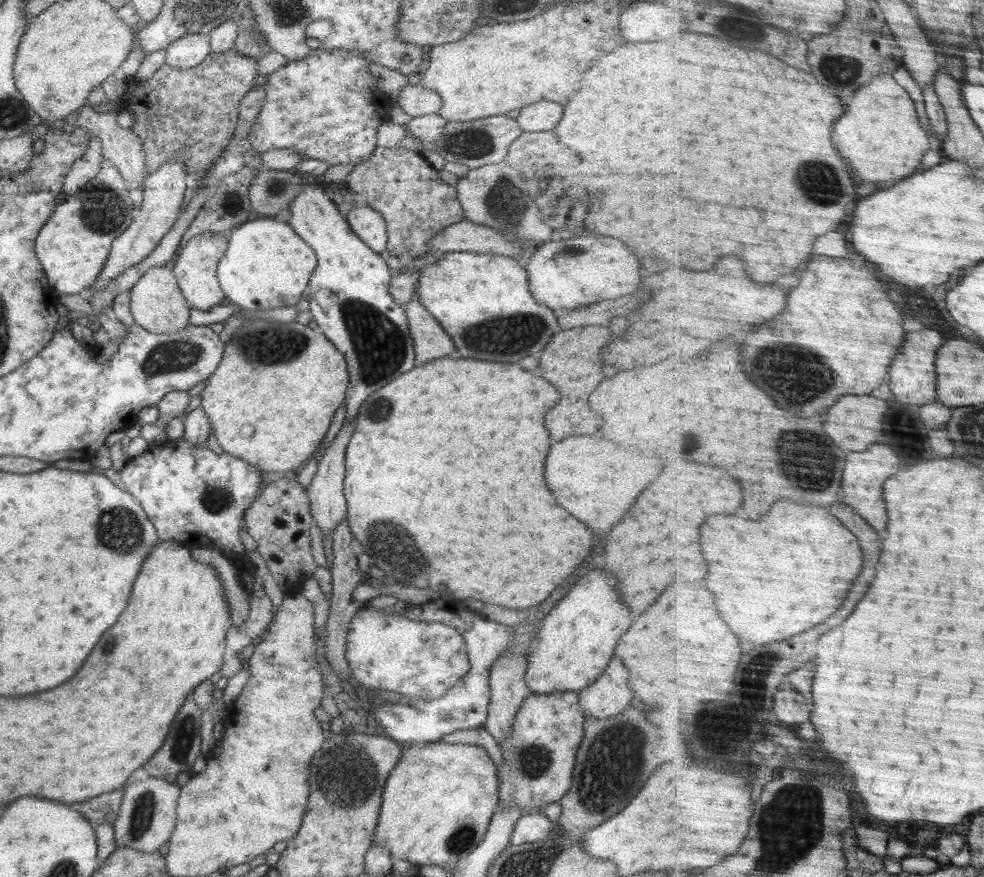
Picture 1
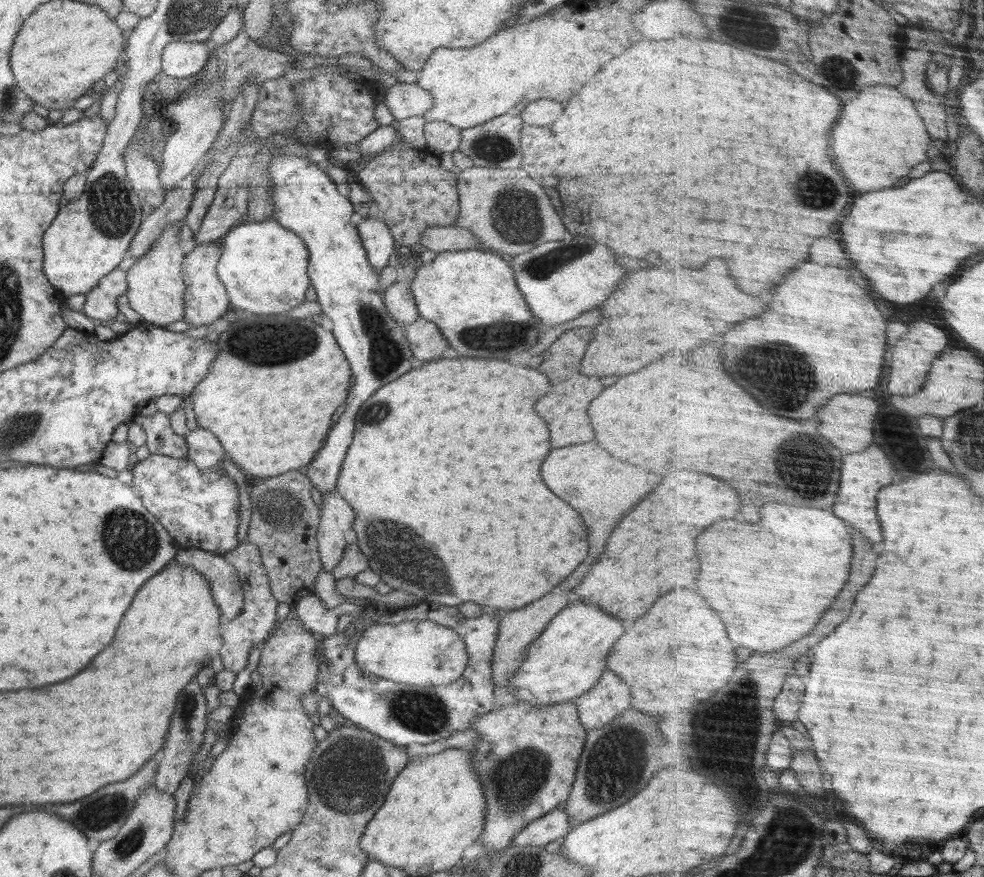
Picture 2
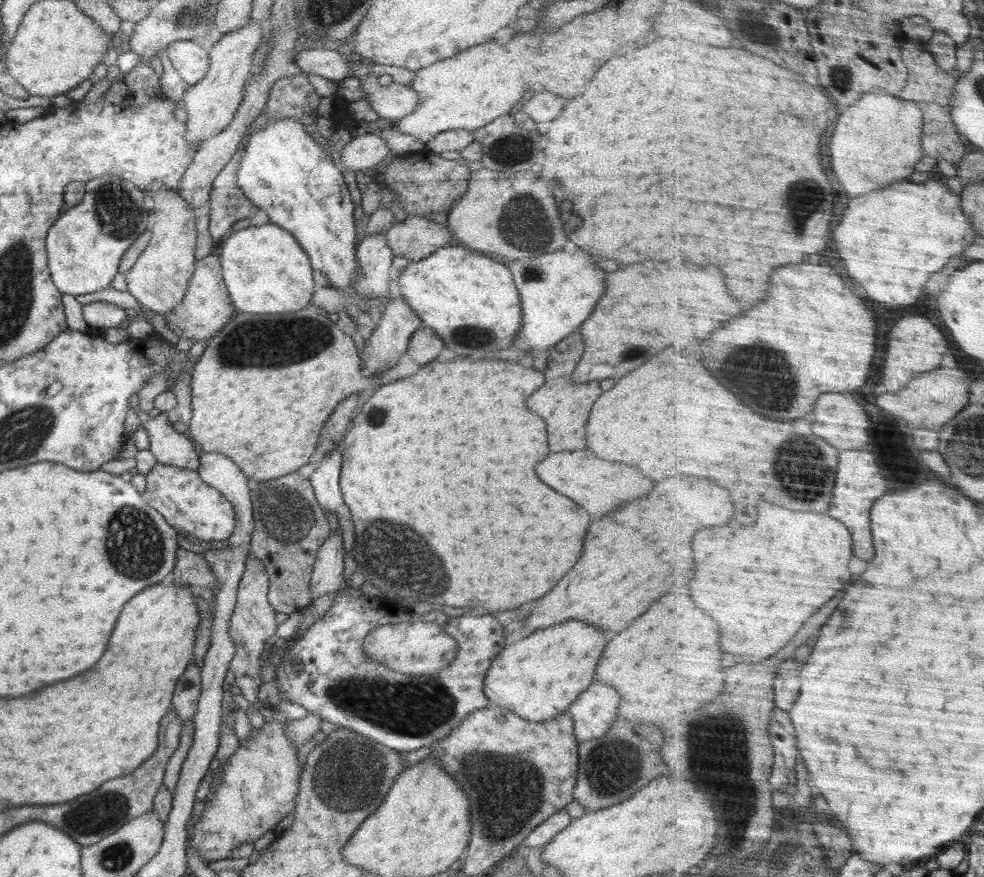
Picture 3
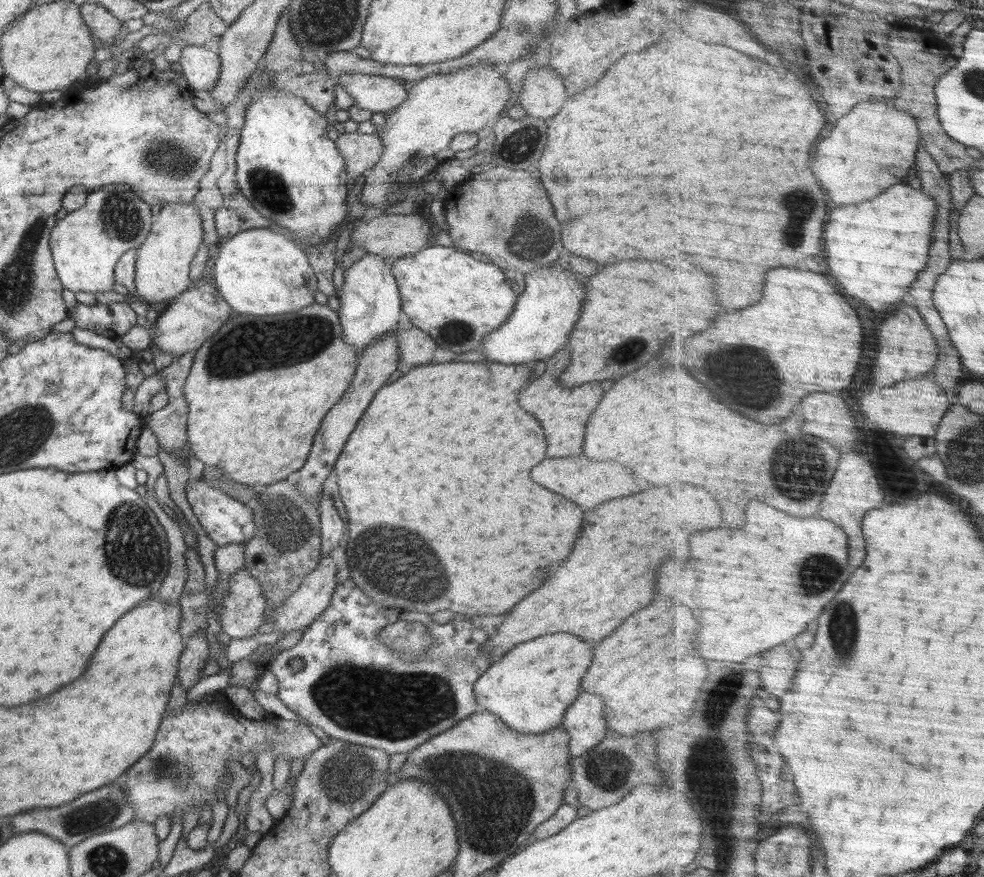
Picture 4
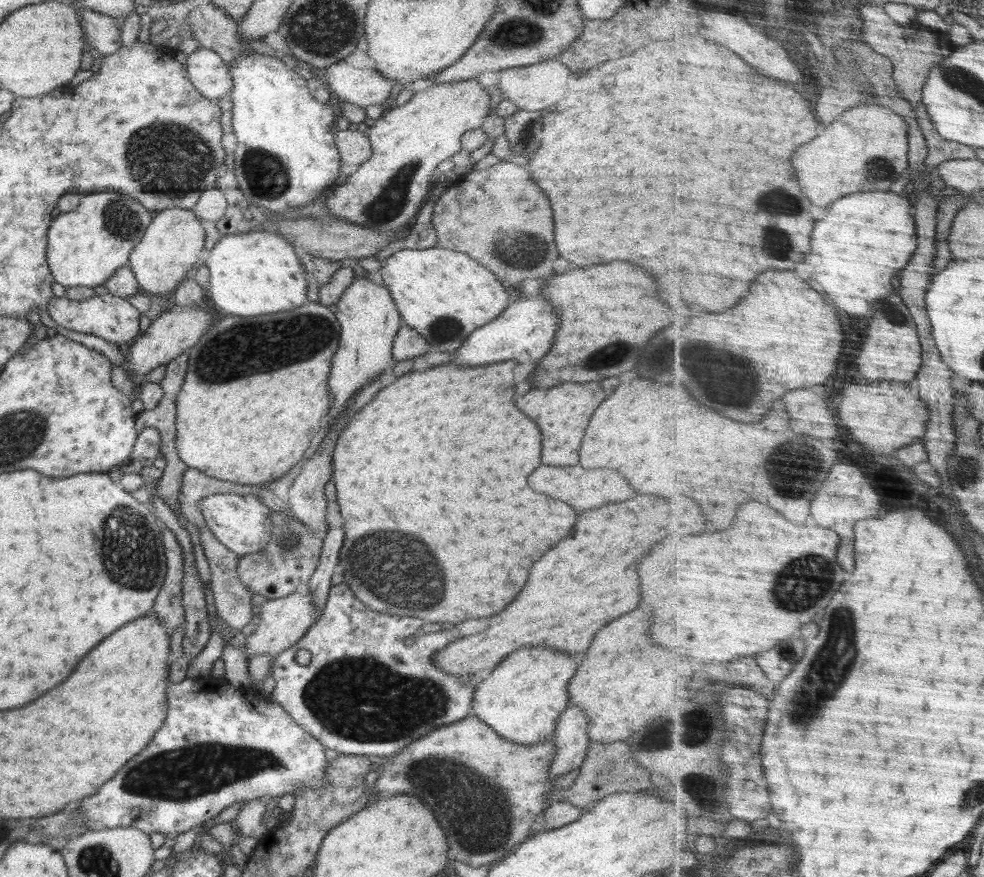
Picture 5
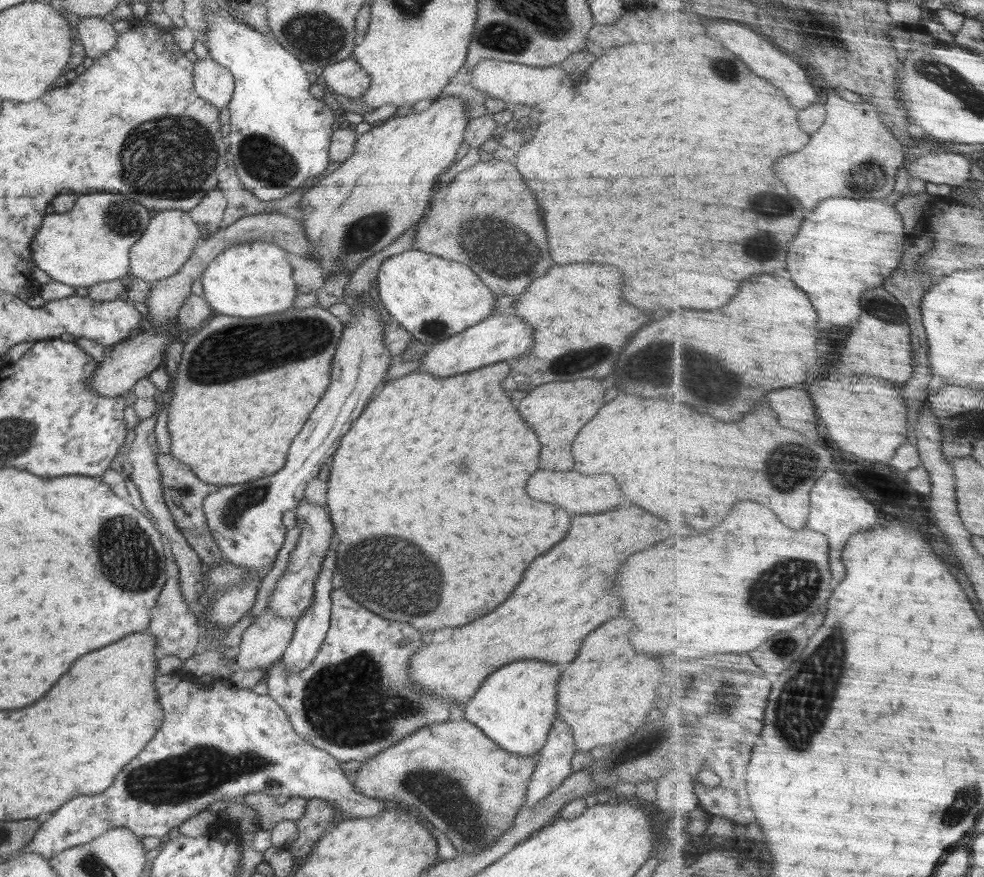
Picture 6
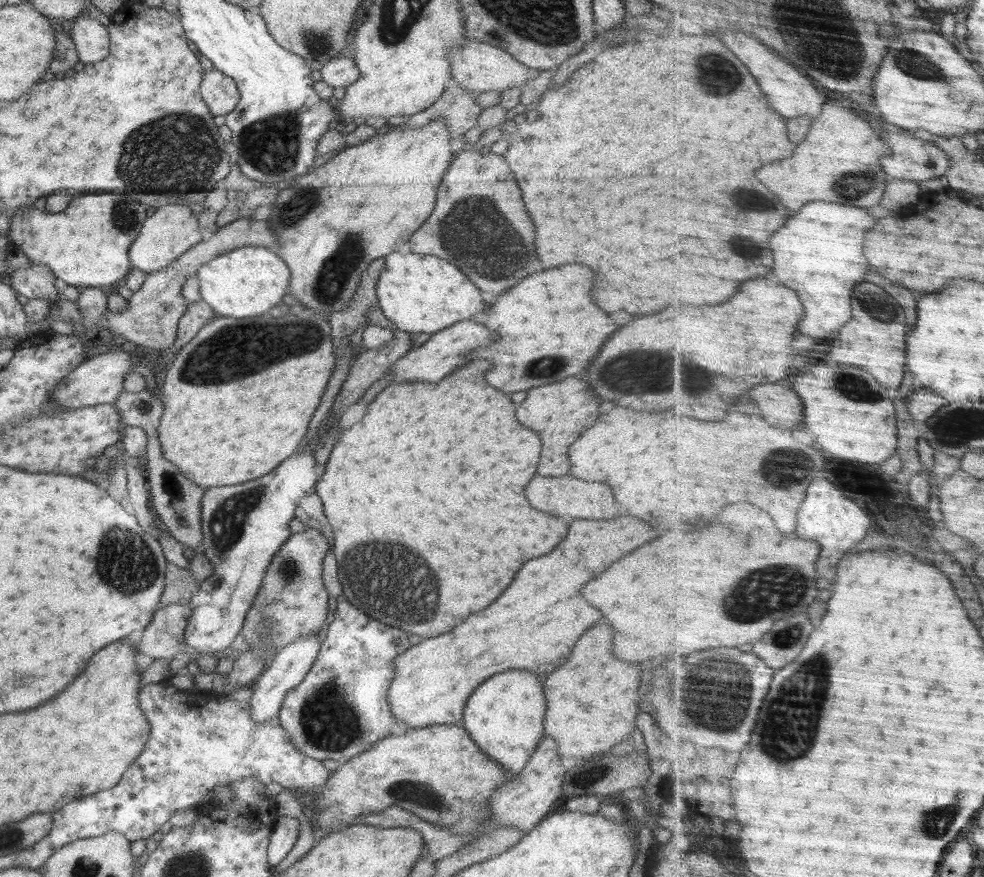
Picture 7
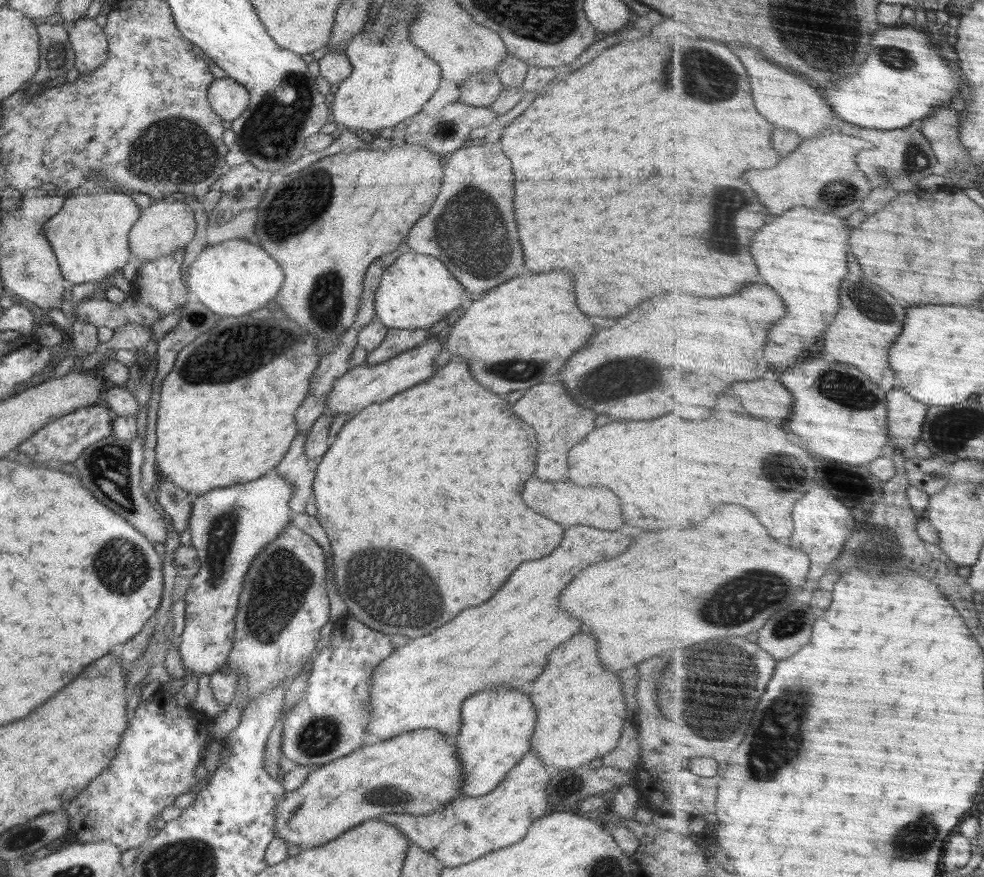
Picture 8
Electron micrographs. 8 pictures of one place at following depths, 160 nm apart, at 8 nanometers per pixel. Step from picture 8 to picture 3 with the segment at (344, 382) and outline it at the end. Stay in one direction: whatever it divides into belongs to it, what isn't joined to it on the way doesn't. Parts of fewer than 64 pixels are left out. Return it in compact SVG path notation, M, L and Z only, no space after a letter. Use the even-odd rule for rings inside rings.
M557 250L532 258L504 260L504 264L512 273L523 312L517 341L530 354L541 354L565 336L576 333L604 294L604 272L584 250L576 254L574 250Z

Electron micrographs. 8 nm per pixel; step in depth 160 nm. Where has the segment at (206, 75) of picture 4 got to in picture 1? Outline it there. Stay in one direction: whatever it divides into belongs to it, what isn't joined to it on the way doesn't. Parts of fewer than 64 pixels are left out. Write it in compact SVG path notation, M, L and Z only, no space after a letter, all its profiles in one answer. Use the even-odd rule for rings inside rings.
M204 32L192 33L167 46L165 63L175 69L194 68L211 53L209 35Z

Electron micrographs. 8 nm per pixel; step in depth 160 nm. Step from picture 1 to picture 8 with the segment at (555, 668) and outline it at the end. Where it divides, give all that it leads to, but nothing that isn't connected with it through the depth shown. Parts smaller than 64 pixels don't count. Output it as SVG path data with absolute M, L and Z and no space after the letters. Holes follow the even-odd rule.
M494 686L470 695L459 712L459 737L454 743L463 766L461 796L482 796L494 790L531 749L536 712L530 698L518 690Z

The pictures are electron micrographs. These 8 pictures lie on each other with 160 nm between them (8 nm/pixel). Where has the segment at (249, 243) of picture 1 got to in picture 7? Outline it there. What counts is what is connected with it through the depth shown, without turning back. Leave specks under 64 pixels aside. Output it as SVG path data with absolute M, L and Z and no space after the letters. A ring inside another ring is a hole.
M243 246L230 250L203 264L196 275L199 278L202 300L214 308L216 314L232 316L232 318L248 318L248 316L266 314L270 308L280 304L282 296L287 294L286 290L288 290L288 282L291 278L287 264L281 258L276 258L276 252L266 250L266 247L261 246Z

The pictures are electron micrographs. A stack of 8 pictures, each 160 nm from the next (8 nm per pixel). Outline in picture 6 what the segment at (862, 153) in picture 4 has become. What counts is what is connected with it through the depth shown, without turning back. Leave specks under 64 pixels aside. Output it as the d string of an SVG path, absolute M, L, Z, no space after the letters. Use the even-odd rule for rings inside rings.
M839 95L832 96L827 104L828 122L812 136L808 148L778 162L782 180L810 210L834 196L858 198L874 194L878 198L886 198L892 194L896 190L897 176L906 164L909 149L901 143L895 131L882 122L878 106L870 102L854 104Z

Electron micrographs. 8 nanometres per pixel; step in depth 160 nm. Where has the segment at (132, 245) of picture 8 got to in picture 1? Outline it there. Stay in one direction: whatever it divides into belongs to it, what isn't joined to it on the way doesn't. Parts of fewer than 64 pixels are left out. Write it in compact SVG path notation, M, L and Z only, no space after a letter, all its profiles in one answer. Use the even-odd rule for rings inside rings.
M88 104L81 106L77 111L78 117L73 125L87 128L90 136L98 138L102 146L103 156L116 165L127 184L132 183L132 188L143 191L144 180L148 178L150 173L148 173L148 168L146 168L146 164L148 164L147 155L143 152L143 144L139 140L139 136L131 128L122 128L118 125L116 112L97 112L92 107L89 107ZM165 264L139 273L138 282L129 290L129 294L135 324L148 332L172 334L186 328L191 323L189 321L190 305L179 289L173 269Z

